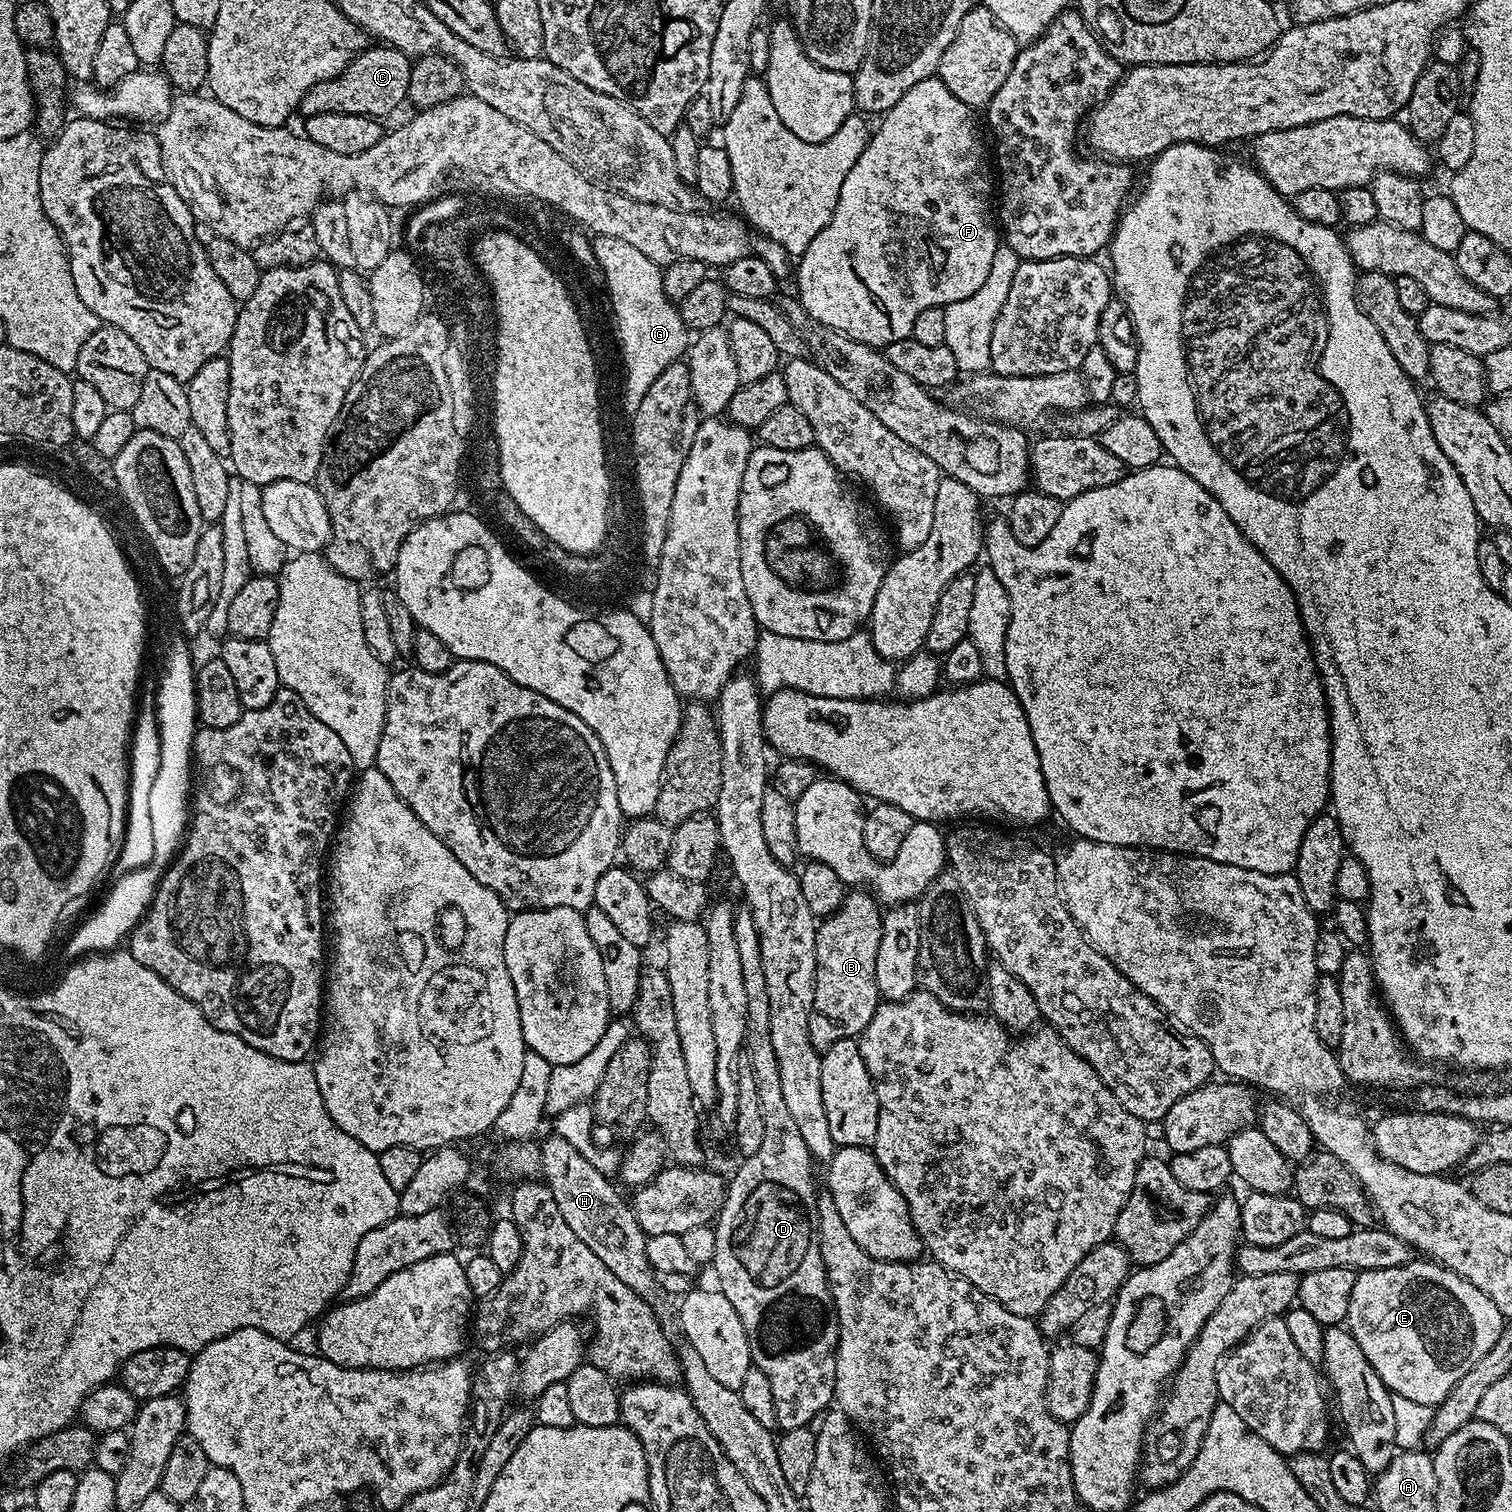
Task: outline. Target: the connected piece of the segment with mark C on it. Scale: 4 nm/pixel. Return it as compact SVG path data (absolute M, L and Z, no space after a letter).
M369 46L354 57L342 74L310 86L310 90L304 92L299 115L307 118L314 114L362 114L385 118L407 101L412 67L413 61L408 55L396 48Z

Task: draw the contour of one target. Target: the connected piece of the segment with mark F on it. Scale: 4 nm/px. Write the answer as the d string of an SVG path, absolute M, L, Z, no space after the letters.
M938 78L918 82L918 86L910 86L906 94L902 94L899 102L883 113L880 129L873 131L862 154L854 162L853 168L846 174L842 182L841 194L838 198L832 220L818 234L804 254L799 257L800 269L796 272L796 288L802 306L810 318L817 319L824 326L856 339L871 348L883 349L890 342L907 340L914 330L914 318L922 314L922 310L939 308L953 304L962 298L970 298L982 282L986 282L986 274L990 274L990 266L994 262L994 254L1001 247L1002 240L998 235L998 220L994 208L988 203L994 200L994 168L990 156L984 153L984 144L980 141L980 132L976 129L977 113L966 102L954 98L950 90Z

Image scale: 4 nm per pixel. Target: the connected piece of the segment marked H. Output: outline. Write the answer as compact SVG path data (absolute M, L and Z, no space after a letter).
M555 1134L549 1136L539 1145L540 1172L558 1206L558 1214L566 1218L566 1226L570 1226L570 1230L574 1230L574 1234L578 1234L578 1238L582 1238L582 1242L586 1242L586 1246L590 1246L590 1250L594 1250L594 1254L598 1254L598 1258L602 1258L602 1262L606 1262L606 1266L610 1266L610 1271L622 1278L622 1282L626 1282L630 1290L645 1298L657 1295L655 1274L646 1258L648 1236L645 1233L645 1225L636 1217L633 1205L627 1199L624 1201L619 1190L612 1184L614 1182L602 1174L580 1151L574 1149L570 1142Z

